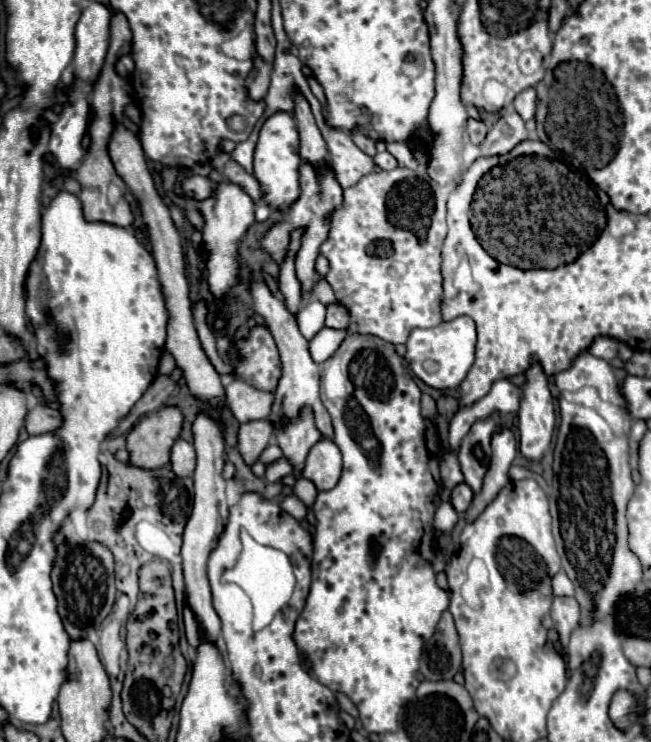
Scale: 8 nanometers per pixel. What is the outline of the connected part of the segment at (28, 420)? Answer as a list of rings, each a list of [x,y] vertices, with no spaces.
[[[37,405],[29,409],[25,417],[25,429],[29,435],[41,435],[47,431],[55,431],[61,425],[61,415],[57,409],[51,409],[47,405]]]

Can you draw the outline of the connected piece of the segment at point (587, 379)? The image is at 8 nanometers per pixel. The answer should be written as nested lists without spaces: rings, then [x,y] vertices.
[[[587,351],[579,353],[569,369],[555,375],[555,385],[559,391],[575,391],[589,385],[597,389],[603,401],[615,407],[625,407],[625,399],[619,393],[619,381],[615,379],[611,365]]]

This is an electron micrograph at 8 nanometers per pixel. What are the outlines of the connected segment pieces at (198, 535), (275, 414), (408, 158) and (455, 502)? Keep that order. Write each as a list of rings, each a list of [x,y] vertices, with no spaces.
[[[201,413],[195,423],[193,423],[193,433],[195,433],[195,451],[197,451],[197,469],[193,473],[195,481],[195,503],[193,503],[193,513],[187,521],[185,533],[183,533],[183,573],[185,573],[185,589],[187,589],[187,601],[189,607],[195,615],[197,625],[203,629],[203,639],[209,639],[209,643],[217,643],[219,633],[221,633],[221,621],[219,615],[213,609],[211,603],[211,589],[209,589],[209,579],[207,579],[207,559],[211,549],[217,545],[227,517],[229,517],[229,507],[225,499],[225,479],[221,477],[223,471],[223,433],[221,433],[221,421],[213,419],[209,413]]]
[[[255,273],[249,281],[249,291],[251,291],[251,299],[253,299],[253,305],[255,305],[255,311],[263,317],[265,325],[269,327],[277,347],[279,347],[279,355],[281,355],[281,361],[283,361],[283,377],[279,381],[279,387],[275,391],[275,401],[273,401],[273,409],[271,409],[271,415],[267,417],[267,421],[271,423],[277,423],[277,425],[283,425],[283,423],[289,423],[299,411],[303,405],[309,405],[315,415],[317,415],[317,429],[323,433],[323,437],[327,439],[333,439],[333,425],[331,425],[331,417],[327,413],[327,409],[323,407],[321,399],[319,399],[319,369],[315,365],[315,361],[311,359],[309,355],[309,341],[299,333],[297,329],[297,321],[295,317],[289,313],[289,309],[285,307],[285,303],[281,299],[277,299],[265,279]]]
[[[387,143],[387,151],[395,155],[395,159],[399,161],[401,167],[407,167],[407,169],[417,169],[417,161],[411,153],[411,149],[405,145],[405,143]]]
[[[461,483],[461,485],[457,485],[453,489],[453,493],[451,493],[451,505],[453,505],[453,509],[459,515],[465,515],[465,511],[471,505],[471,501],[473,501],[473,491],[471,491],[471,487],[467,483]]]

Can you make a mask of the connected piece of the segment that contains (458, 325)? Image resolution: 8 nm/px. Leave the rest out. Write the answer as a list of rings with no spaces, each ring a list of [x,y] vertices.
[[[457,317],[453,321],[445,321],[431,329],[413,329],[407,341],[405,361],[411,371],[435,389],[451,389],[459,385],[459,381],[467,375],[469,367],[475,359],[475,323],[471,317]]]

